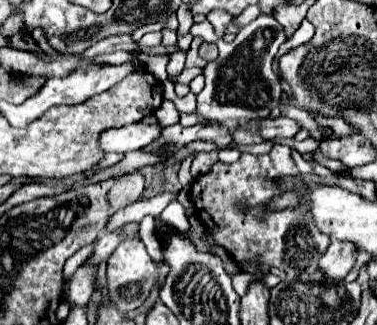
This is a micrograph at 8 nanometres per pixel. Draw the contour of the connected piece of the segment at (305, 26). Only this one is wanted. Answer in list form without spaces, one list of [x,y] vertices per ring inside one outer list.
[[[304,20],[300,26],[298,26],[298,30],[280,46],[280,50],[278,50],[278,54],[276,54],[276,62],[286,54],[286,52],[290,52],[290,48],[296,48],[296,46],[302,46],[302,44],[306,44],[310,38],[314,36],[314,26],[308,22],[308,20]]]

